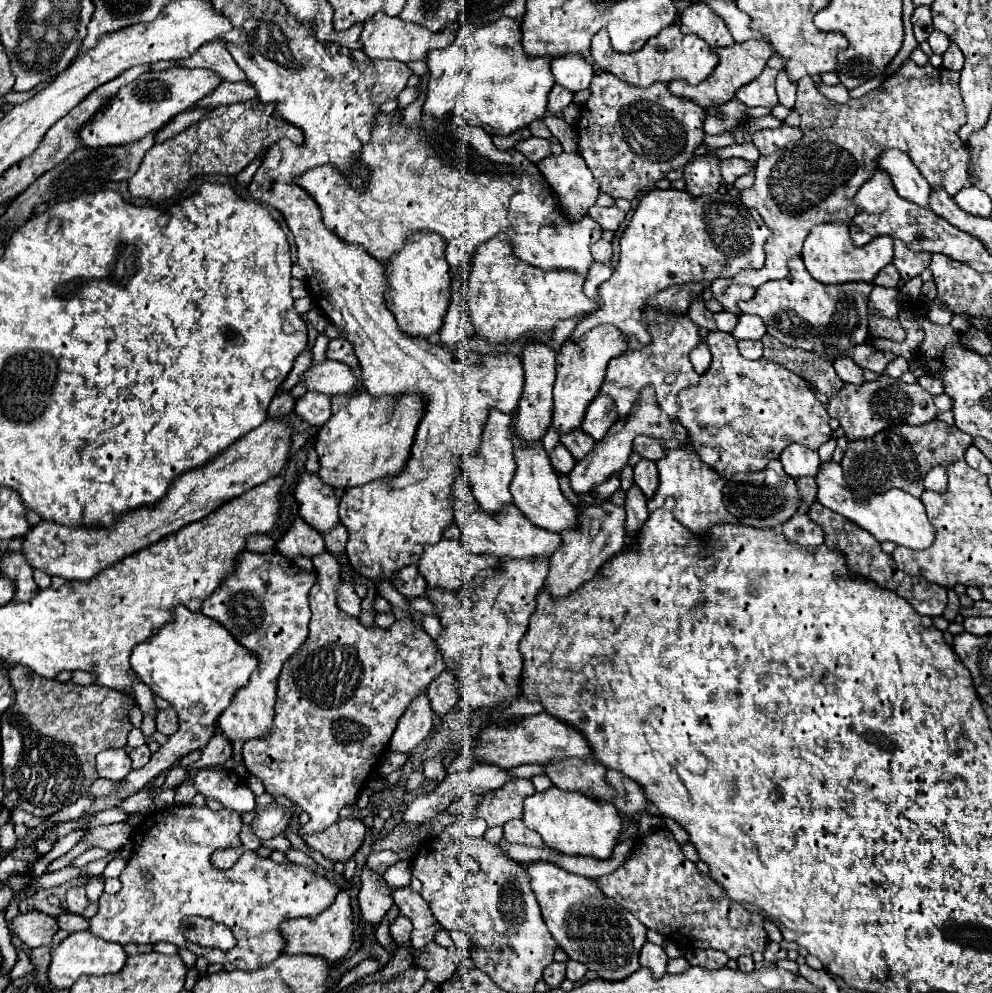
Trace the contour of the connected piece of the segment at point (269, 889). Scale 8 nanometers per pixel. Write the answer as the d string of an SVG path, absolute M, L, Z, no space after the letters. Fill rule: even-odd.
M192 804L186 806L172 806L168 810L160 810L152 816L146 816L134 830L134 852L130 856L130 862L126 870L120 874L122 890L118 894L102 894L98 900L98 912L94 918L90 918L90 932L118 944L156 944L156 942L172 942L178 948L188 948L196 956L204 956L208 962L220 962L224 964L224 970L258 970L276 960L284 950L284 938L278 932L280 922L288 918L302 918L302 916L314 916L326 910L336 894L340 892L340 886L326 878L320 872L314 872L306 866L298 864L276 864L270 858L260 858L256 852L246 850L238 862L230 870L216 870L210 864L210 856L216 848L230 848L240 846L238 832L242 828L242 820L238 812L232 810L220 810L212 812L210 808L198 808ZM142 870L152 872L152 880L146 880L142 876ZM186 916L204 916L212 918L214 922L226 924L238 944L230 952L220 952L216 948L204 948L198 944L188 942L182 936L180 922Z

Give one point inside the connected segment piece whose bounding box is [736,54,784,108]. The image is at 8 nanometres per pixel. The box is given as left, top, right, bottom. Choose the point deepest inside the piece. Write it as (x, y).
(761, 91)

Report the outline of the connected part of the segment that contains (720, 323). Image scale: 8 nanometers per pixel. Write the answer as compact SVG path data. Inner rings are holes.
M722 310L722 312L714 314L714 320L716 320L718 330L722 330L722 332L732 332L734 326L736 326L736 322L738 322L738 314Z

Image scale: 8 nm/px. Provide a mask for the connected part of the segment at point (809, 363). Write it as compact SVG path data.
M772 336L762 338L764 344L764 358L776 362L790 372L806 378L822 392L824 396L832 398L842 388L842 380L834 372L832 360L822 360L822 356L814 356L814 352L802 352L802 348L786 348L782 342L774 340Z

